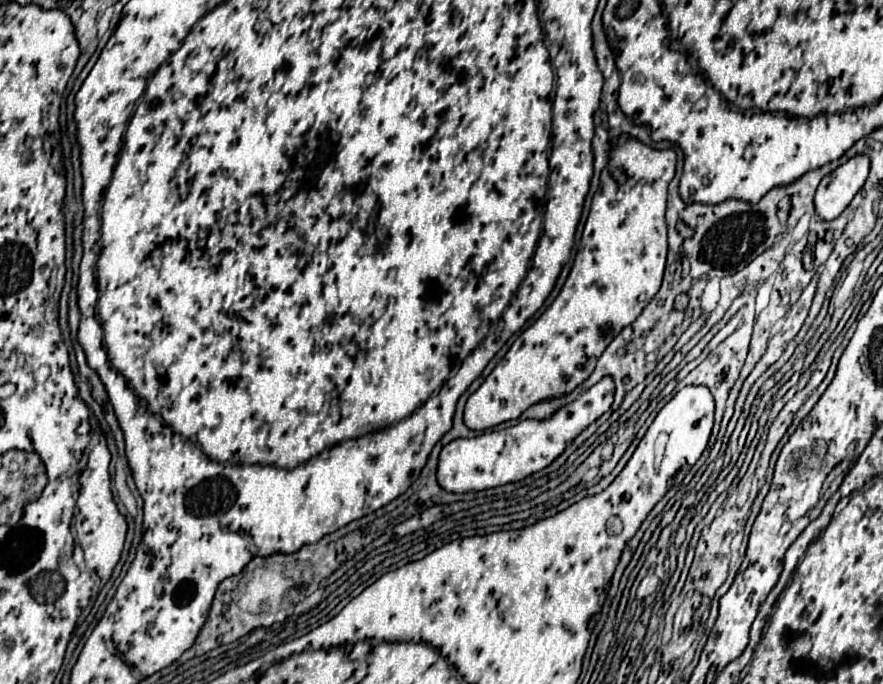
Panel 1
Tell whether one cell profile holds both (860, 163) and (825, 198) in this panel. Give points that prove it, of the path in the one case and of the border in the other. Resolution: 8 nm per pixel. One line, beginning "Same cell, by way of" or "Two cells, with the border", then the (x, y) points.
Same cell, by way of (855, 182), (847, 192)

